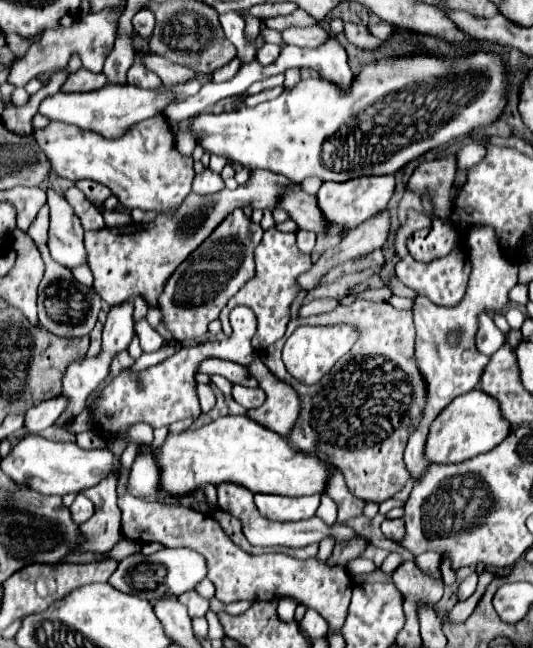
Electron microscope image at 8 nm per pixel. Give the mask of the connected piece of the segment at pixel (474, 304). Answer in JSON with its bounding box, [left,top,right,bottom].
[404,226,517,480]

